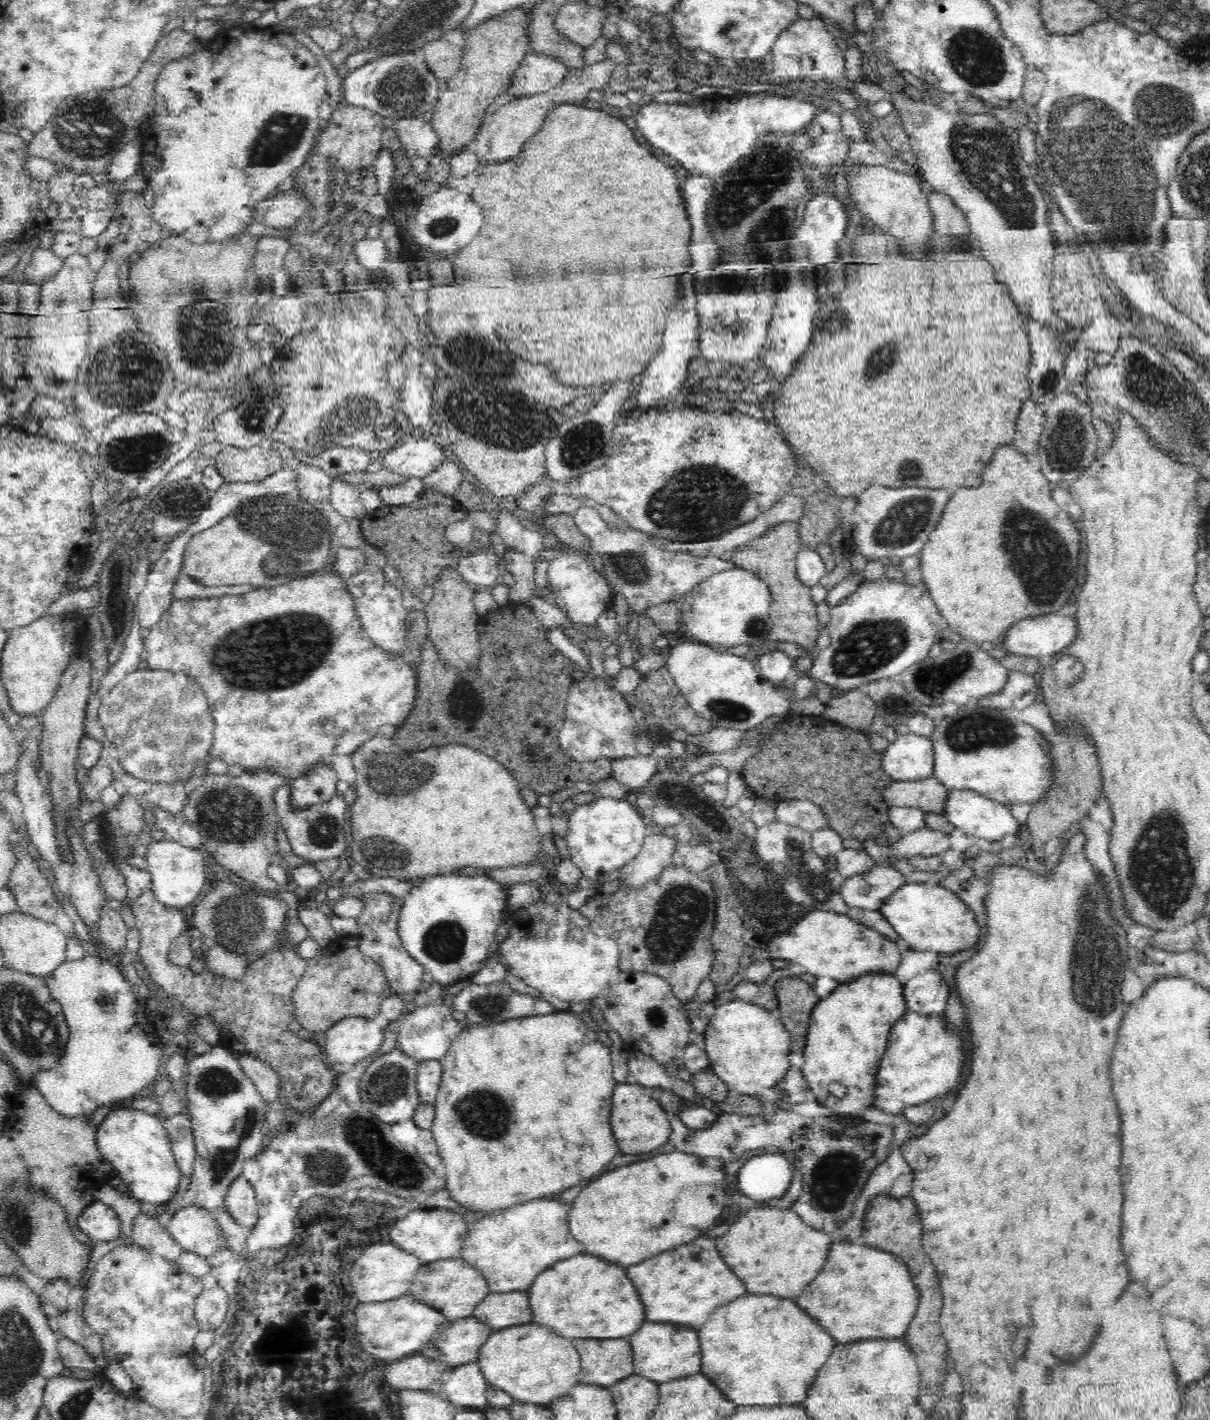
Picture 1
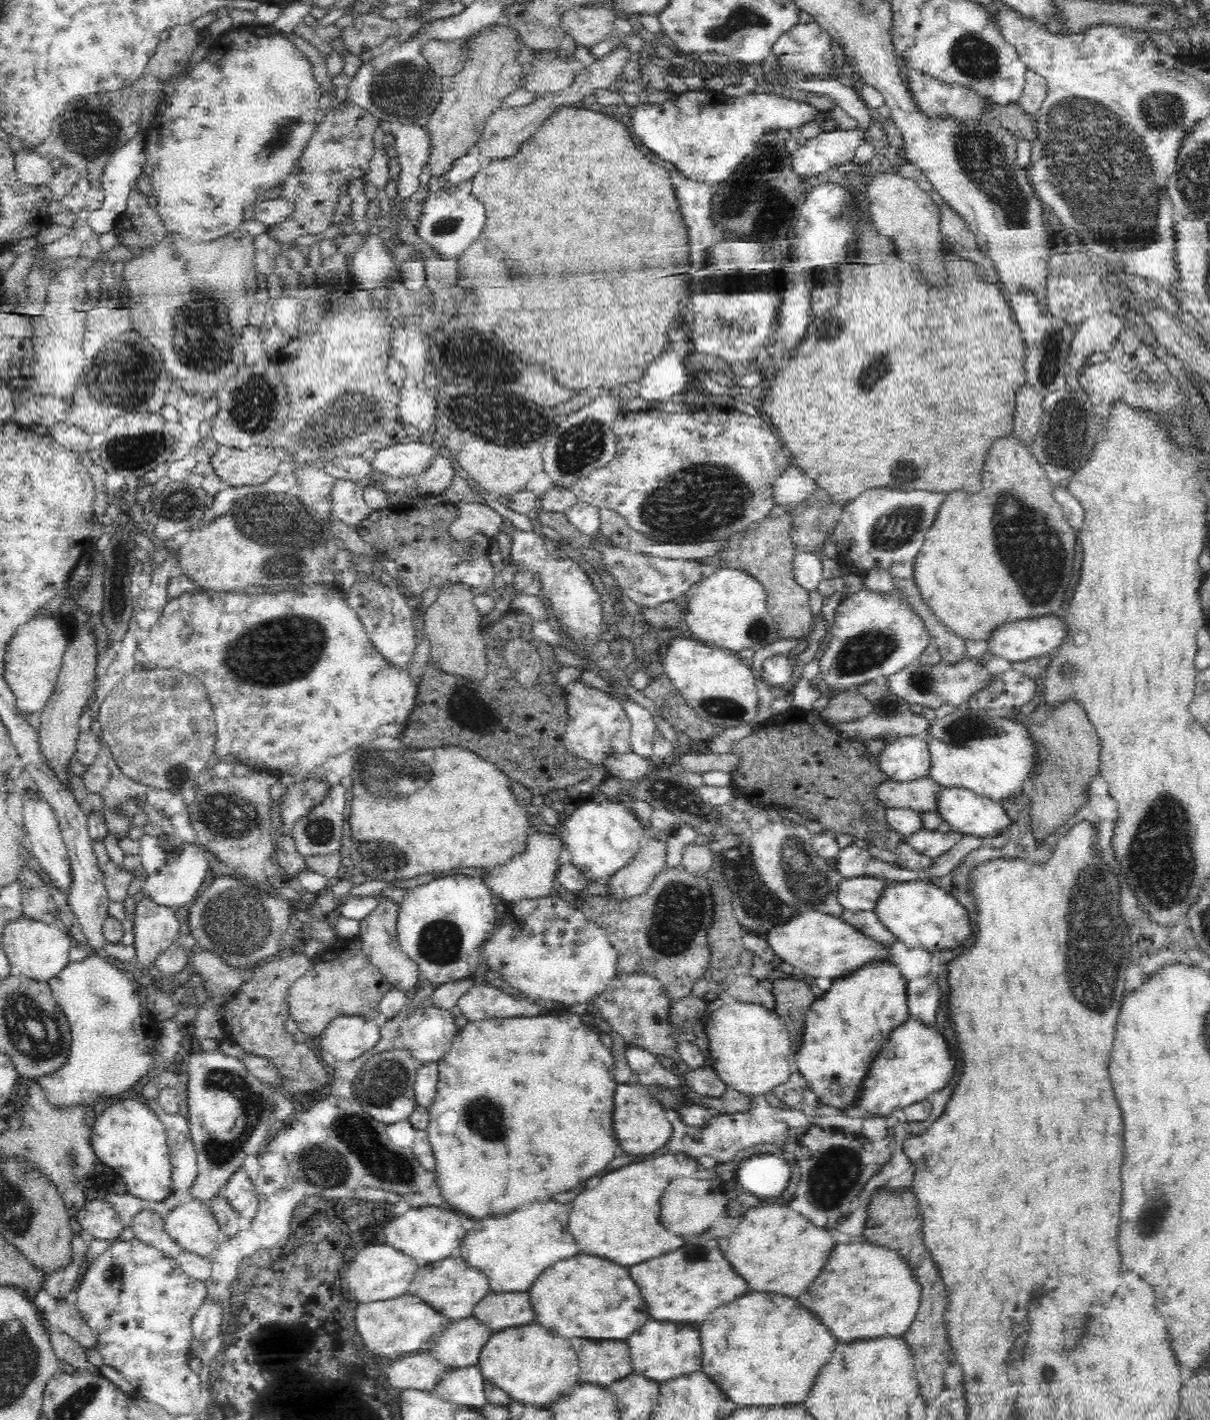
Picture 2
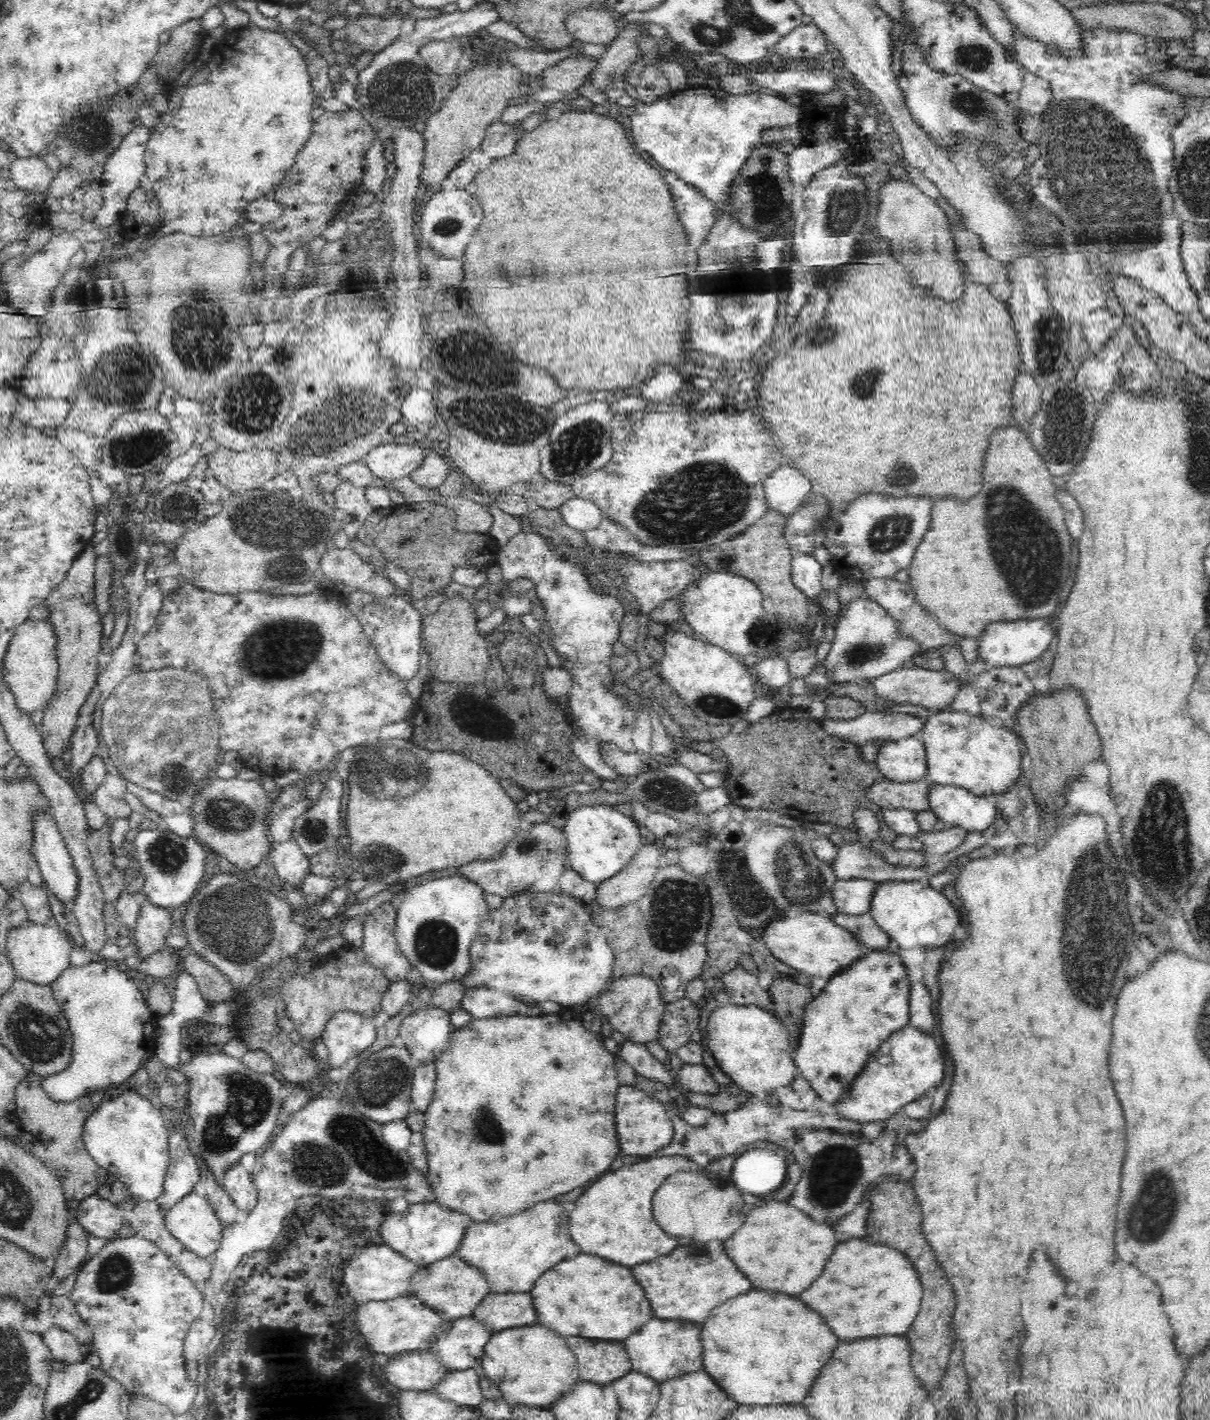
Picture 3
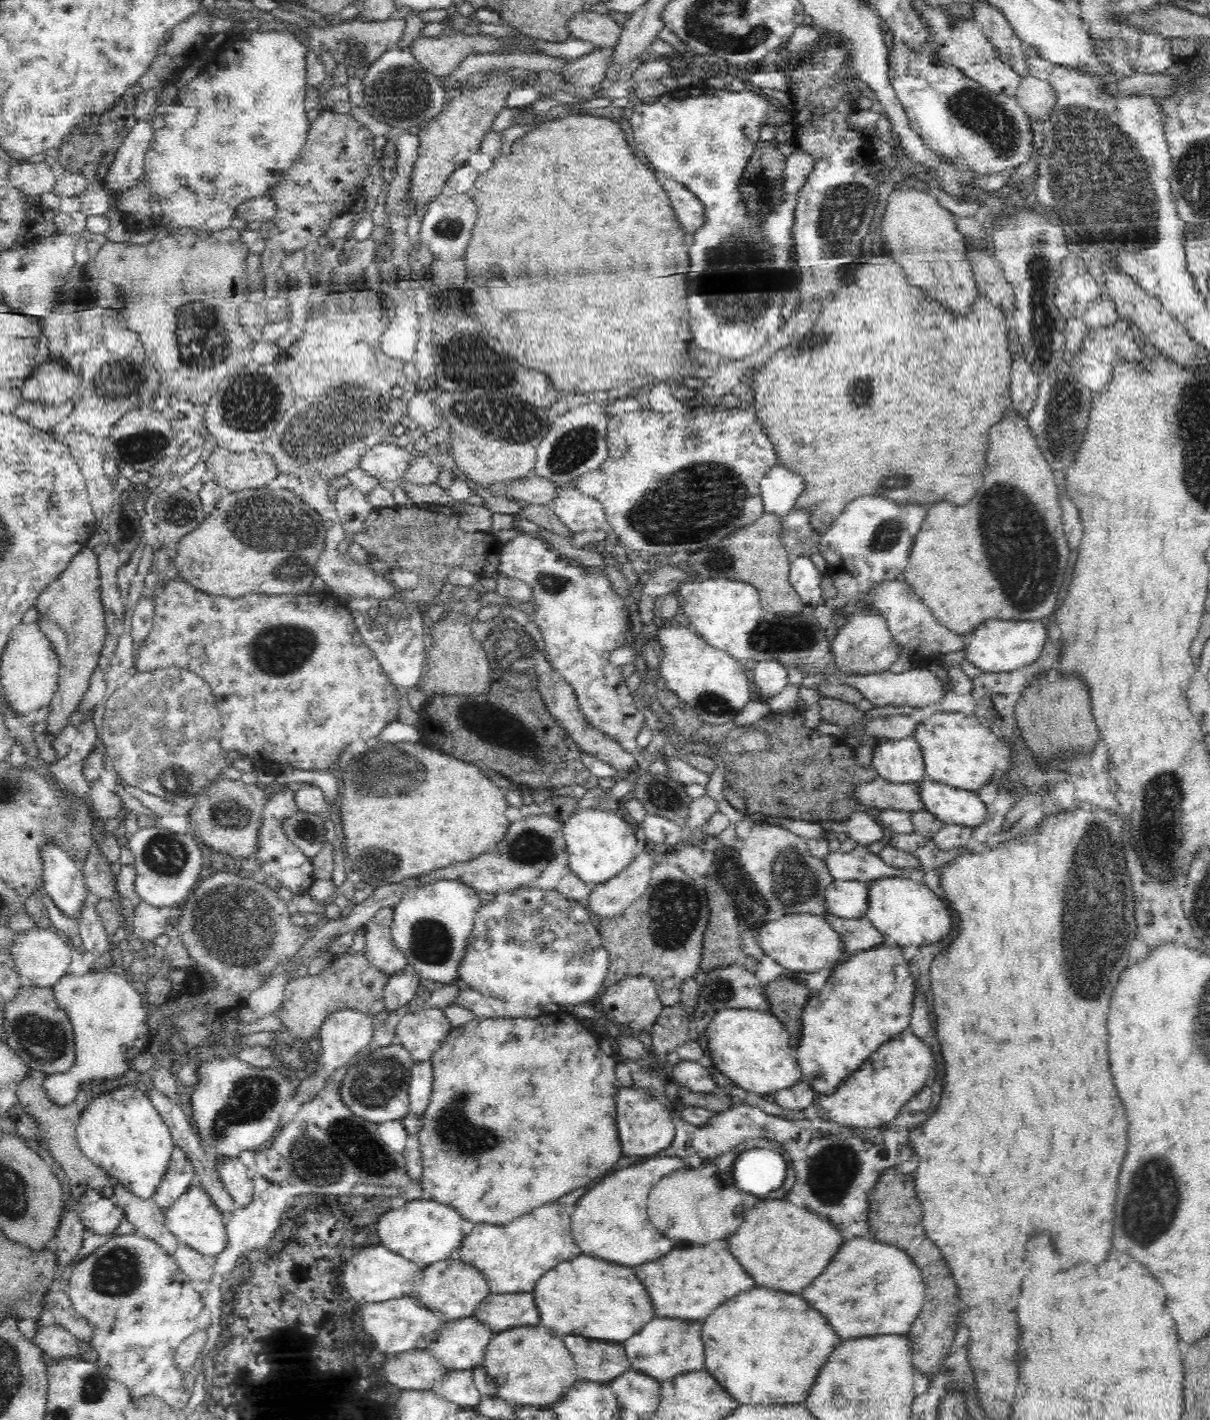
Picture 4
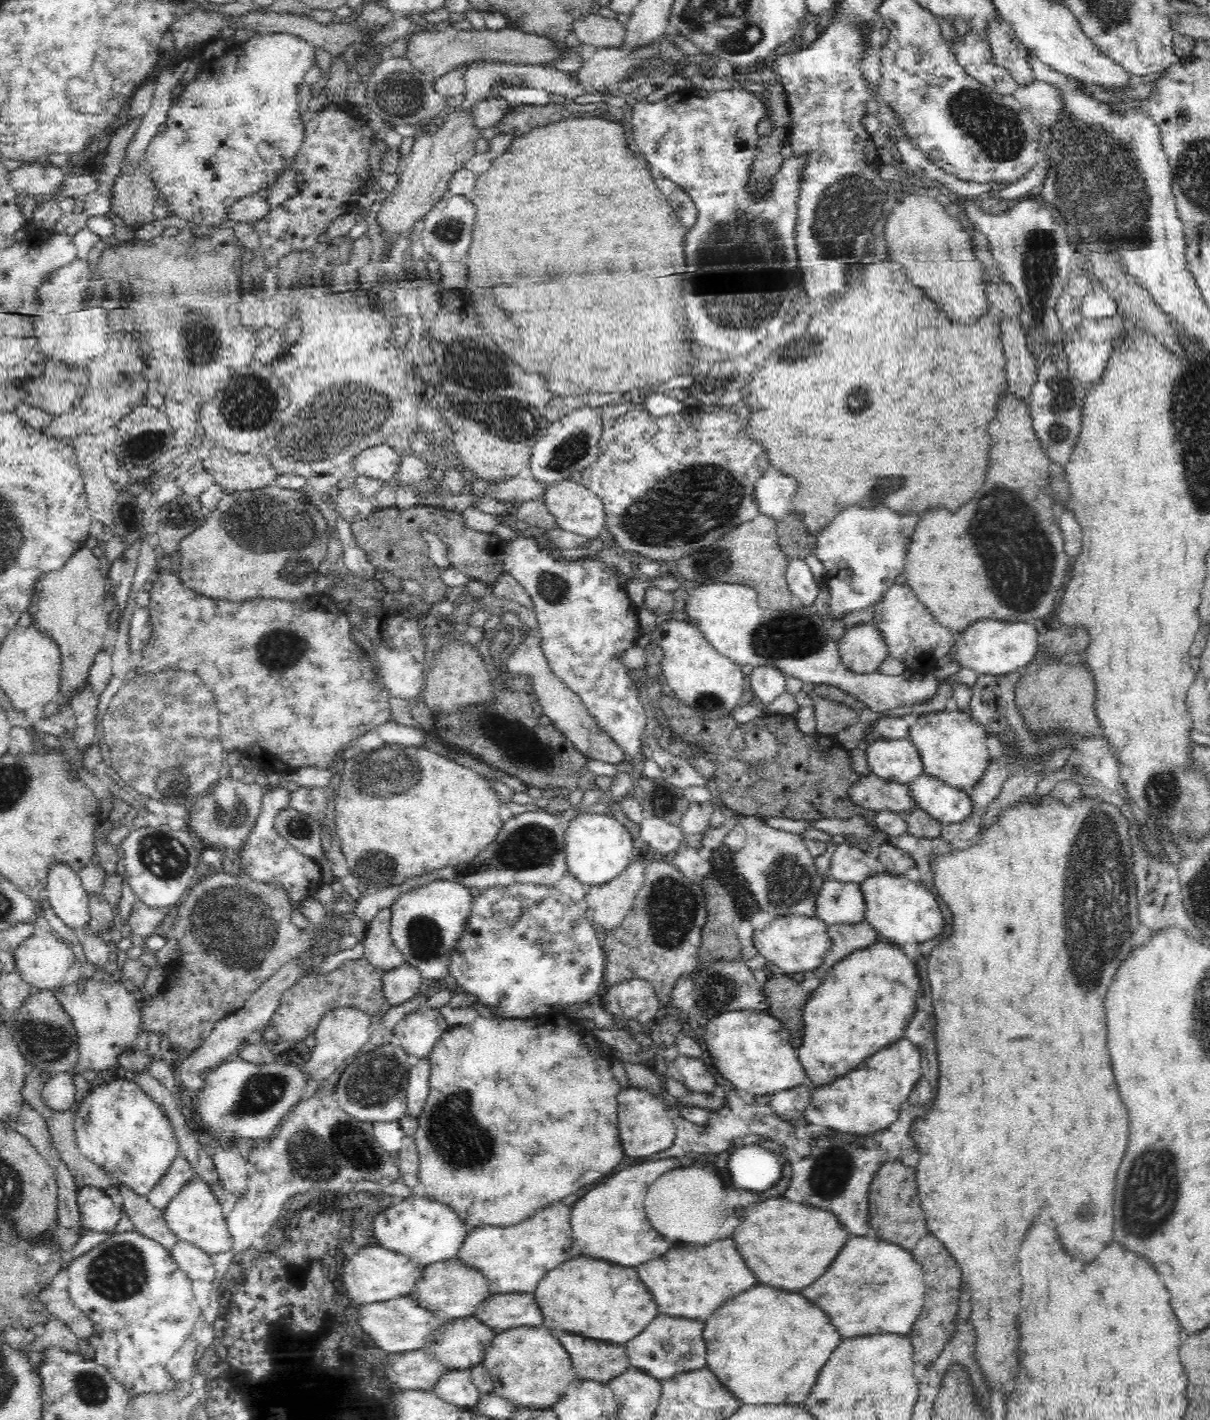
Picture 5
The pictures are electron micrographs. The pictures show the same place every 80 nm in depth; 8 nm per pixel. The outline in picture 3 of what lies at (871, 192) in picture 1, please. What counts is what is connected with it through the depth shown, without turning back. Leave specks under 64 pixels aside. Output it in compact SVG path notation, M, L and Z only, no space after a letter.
M898 178L884 182L878 188L878 213L876 214L875 234L890 241L892 254L900 264L910 268L914 282L954 300L962 292L964 277L959 270L962 263L955 259L955 246L946 213L937 201L918 189L918 185Z

